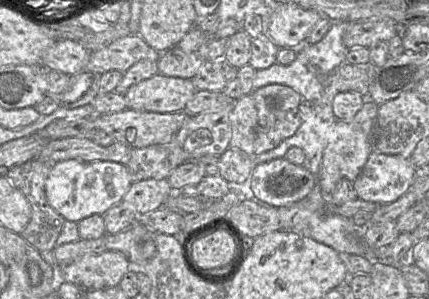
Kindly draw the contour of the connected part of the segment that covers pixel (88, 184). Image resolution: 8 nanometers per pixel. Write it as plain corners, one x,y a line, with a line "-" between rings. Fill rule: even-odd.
64,160
52,165
45,182
45,194
49,205
65,220
78,223
93,214
103,215
112,206
122,202
132,183
127,167
121,163

